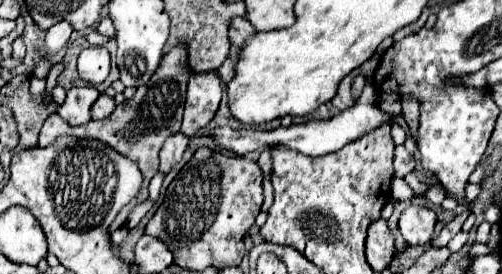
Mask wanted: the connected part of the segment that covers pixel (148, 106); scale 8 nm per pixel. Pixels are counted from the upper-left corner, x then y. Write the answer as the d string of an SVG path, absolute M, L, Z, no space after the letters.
M177 44L157 66L155 74L151 76L147 86L137 88L135 96L125 102L119 104L113 114L107 120L91 120L85 126L69 126L65 124L59 114L51 114L41 128L39 134L39 146L45 147L55 140L55 136L83 136L83 138L95 138L95 140L103 140L105 144L109 144L111 148L115 148L119 154L127 156L129 160L137 162L139 170L143 172L143 186L141 186L141 194L137 196L137 200L133 200L131 204L127 204L117 218L111 224L111 232L121 228L127 220L127 214L131 212L131 208L137 202L143 202L147 198L147 186L149 180L157 174L159 170L159 150L163 146L163 142L167 140L167 136L175 134L177 130L181 130L181 118L183 118L183 100L185 100L185 90L187 90L187 80L191 76L191 70L187 66L187 46L185 44Z

